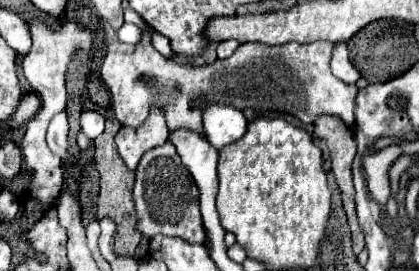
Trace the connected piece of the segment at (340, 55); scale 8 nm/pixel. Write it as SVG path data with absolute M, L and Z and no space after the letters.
M341 42L331 52L331 72L335 78L343 80L345 84L355 84L361 78L361 74L355 70L355 66L349 60L347 46Z

